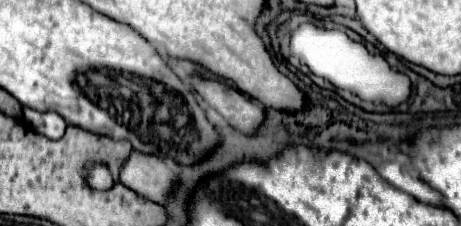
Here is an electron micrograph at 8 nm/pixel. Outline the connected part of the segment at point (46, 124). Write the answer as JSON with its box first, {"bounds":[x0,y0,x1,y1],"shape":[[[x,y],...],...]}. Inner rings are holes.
{"bounds":[24,108,68,140],"shape":[[[24,108],[24,122],[42,136],[48,136],[50,140],[60,140],[68,126],[66,120],[56,112],[36,112],[32,108]]]}

